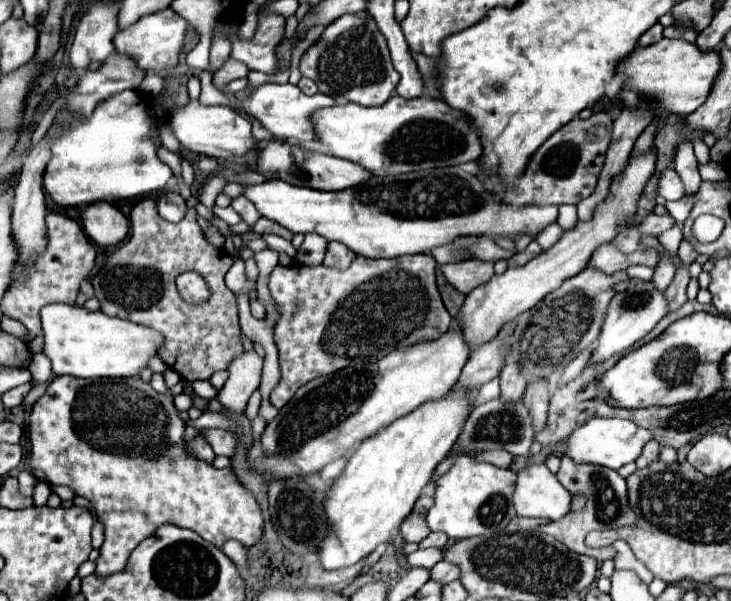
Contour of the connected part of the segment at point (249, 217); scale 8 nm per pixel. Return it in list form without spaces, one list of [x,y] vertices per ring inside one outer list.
[[[243,196],[233,198],[233,200],[231,200],[231,208],[233,208],[249,226],[253,226],[253,224],[257,222],[257,218],[261,218],[261,214],[255,210],[255,206],[253,206],[247,198],[243,198]]]

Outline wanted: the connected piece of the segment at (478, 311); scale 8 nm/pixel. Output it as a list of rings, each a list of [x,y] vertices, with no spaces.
[[[651,146],[643,154],[629,156],[623,170],[611,178],[609,194],[603,202],[599,202],[595,206],[591,220],[577,222],[571,230],[565,230],[563,236],[549,250],[543,250],[537,258],[533,258],[525,266],[507,268],[503,274],[495,274],[489,282],[485,282],[485,284],[477,286],[473,292],[469,292],[465,298],[465,304],[461,308],[461,324],[465,330],[465,338],[469,338],[469,342],[473,346],[491,340],[497,334],[497,328],[515,320],[519,314],[531,310],[549,292],[557,290],[561,286],[561,282],[565,282],[567,278],[573,278],[575,274],[585,270],[593,252],[599,246],[609,244],[623,226],[633,222],[633,218],[637,214],[639,198],[641,198],[649,178],[655,172],[655,158],[657,158],[655,146]]]

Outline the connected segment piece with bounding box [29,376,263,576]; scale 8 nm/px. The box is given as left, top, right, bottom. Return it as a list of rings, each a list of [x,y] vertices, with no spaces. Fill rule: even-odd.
[[[55,378],[53,382],[47,384],[45,394],[33,404],[31,414],[29,414],[29,440],[31,440],[31,470],[41,470],[47,478],[49,484],[55,486],[69,486],[75,496],[83,496],[87,498],[97,514],[97,520],[103,524],[105,528],[105,542],[99,550],[99,558],[95,560],[97,568],[95,568],[95,576],[111,576],[117,574],[121,570],[125,570],[129,554],[135,550],[135,546],[139,542],[143,542],[145,538],[149,538],[161,524],[169,522],[175,524],[179,528],[189,528],[193,532],[197,532],[203,540],[209,540],[211,544],[215,544],[217,548],[221,548],[227,540],[237,540],[241,542],[245,548],[253,548],[261,538],[263,538],[263,516],[261,516],[261,508],[253,496],[251,490],[247,490],[235,476],[235,472],[231,468],[215,468],[211,462],[205,462],[197,456],[193,456],[189,450],[185,450],[185,422],[179,416],[179,410],[175,408],[173,400],[169,394],[159,394],[155,392],[147,382],[143,382],[141,378],[91,378],[91,380],[83,380],[83,378]]]

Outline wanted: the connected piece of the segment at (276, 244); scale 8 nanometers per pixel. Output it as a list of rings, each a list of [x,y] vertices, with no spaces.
[[[263,236],[263,240],[269,244],[271,250],[277,250],[277,252],[287,252],[291,258],[297,256],[297,250],[293,248],[293,244],[281,236]]]

